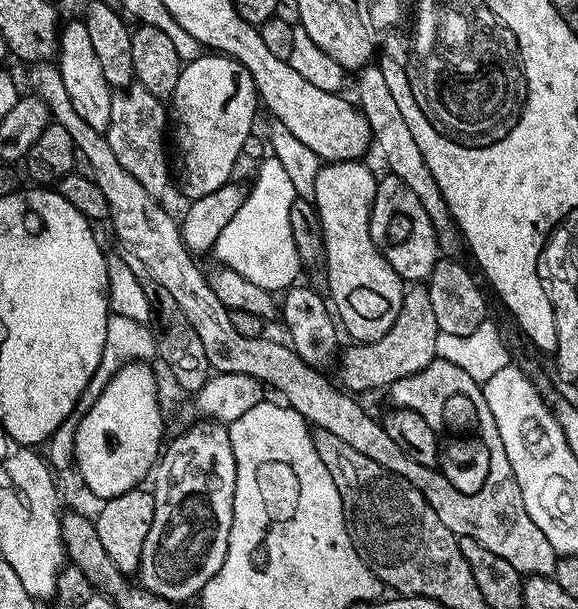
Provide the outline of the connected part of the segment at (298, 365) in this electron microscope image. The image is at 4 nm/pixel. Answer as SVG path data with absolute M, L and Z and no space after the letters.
M54 62L36 63L30 68L27 83L30 90L51 111L52 120L60 123L73 137L76 152L92 167L93 178L97 189L105 193L105 201L109 201L109 223L115 226L115 235L123 242L123 251L137 257L157 277L157 282L181 305L181 313L189 317L189 325L197 329L197 337L201 337L201 346L205 349L205 357L209 357L212 368L225 375L248 375L258 379L268 388L276 387L285 400L286 406L292 407L301 417L307 420L312 428L333 433L333 437L341 437L345 445L353 445L357 453L365 453L369 461L377 461L381 469L389 469L397 477L409 480L415 488L429 501L429 505L440 518L441 523L457 537L473 537L487 549L505 559L517 569L520 575L552 576L555 572L557 551L550 544L547 534L537 528L523 505L521 487L517 483L513 467L509 461L509 453L497 427L491 410L485 401L480 382L470 377L464 369L436 358L421 373L413 373L413 377L405 377L397 381L389 389L389 395L395 398L396 408L407 407L411 411L421 413L421 417L433 428L440 426L442 407L452 395L464 394L475 404L477 410L477 435L485 449L489 449L489 473L485 477L485 485L477 489L477 493L461 493L449 485L442 471L435 467L417 465L401 448L385 433L382 422L374 419L361 404L358 398L352 397L344 390L334 391L329 380L323 376L322 370L309 366L303 358L286 342L278 343L268 337L241 337L231 324L231 312L221 301L217 301L217 293L213 293L208 276L198 267L196 260L183 244L183 232L177 219L174 219L159 204L156 196L151 195L139 184L117 161L113 149L109 149L104 132L92 129L82 119L74 107L73 101L65 90L65 81L61 81L61 73Z

